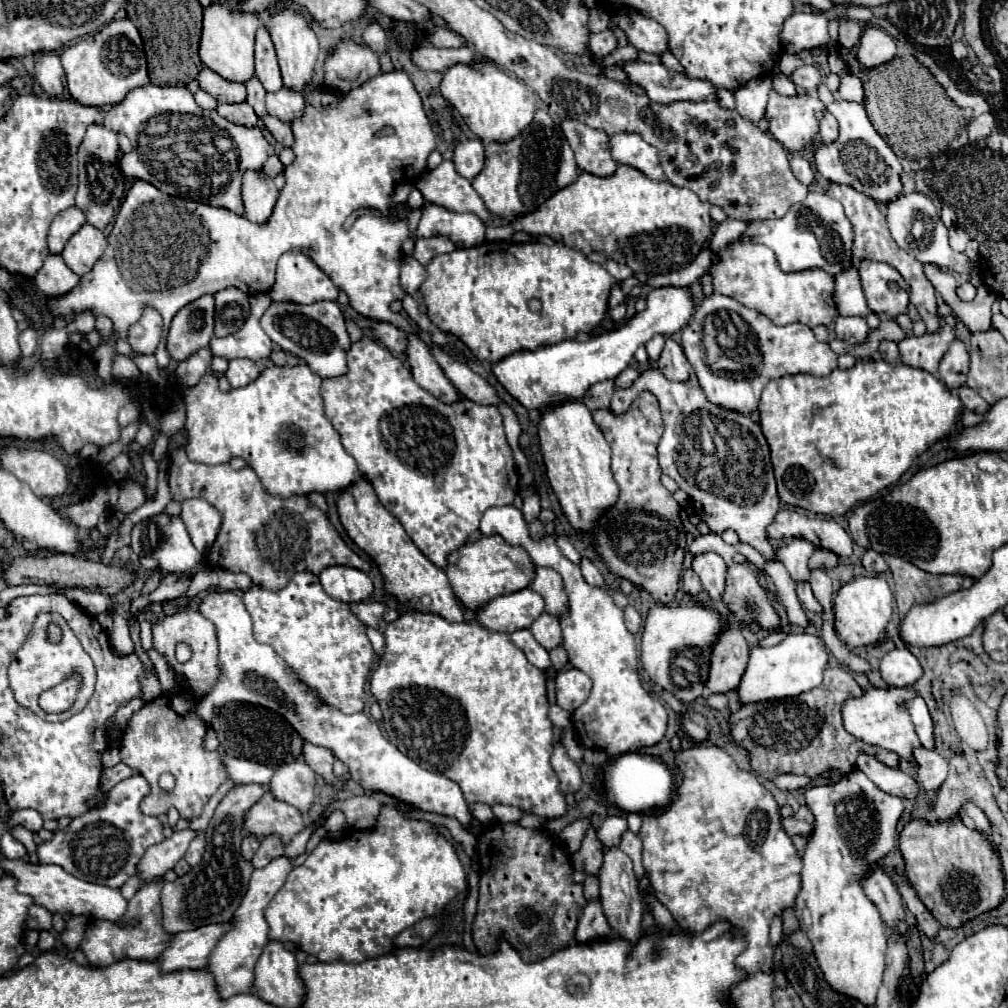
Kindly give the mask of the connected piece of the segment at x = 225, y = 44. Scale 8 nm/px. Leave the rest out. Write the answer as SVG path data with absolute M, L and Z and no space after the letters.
M211 3L203 11L203 33L199 45L199 57L203 65L219 73L227 81L247 81L255 73L253 49L255 49L255 31L261 25L255 13L245 13L237 7L223 7L221 3Z

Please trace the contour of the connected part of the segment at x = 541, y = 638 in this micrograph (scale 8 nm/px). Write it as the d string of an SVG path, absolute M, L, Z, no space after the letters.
M551 613L539 615L531 625L531 633L539 641L539 645L543 645L547 651L561 645L561 639L563 639L561 627L559 627L559 617L555 617Z

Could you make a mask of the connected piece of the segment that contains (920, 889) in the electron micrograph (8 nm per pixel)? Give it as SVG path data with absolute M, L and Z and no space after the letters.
M959 817L937 825L911 821L901 831L899 847L905 859L905 877L945 929L961 927L1005 899L1005 879L997 853L981 833L967 829Z

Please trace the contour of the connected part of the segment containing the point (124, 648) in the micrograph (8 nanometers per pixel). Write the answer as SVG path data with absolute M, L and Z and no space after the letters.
M109 607L109 613L113 617L113 633L109 635L111 639L111 645L113 649L119 653L119 655L127 655L129 651L133 651L133 641L129 637L129 627L127 627L127 619L123 619L119 613L113 611L113 607Z

